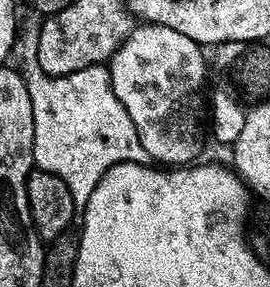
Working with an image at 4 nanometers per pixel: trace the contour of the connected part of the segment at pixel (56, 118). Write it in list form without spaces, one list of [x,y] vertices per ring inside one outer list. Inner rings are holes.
[[[34,29],[22,31],[21,46],[24,46],[21,73],[27,79],[29,96],[33,100],[33,156],[35,166],[40,170],[53,172],[65,180],[69,188],[69,196],[73,196],[76,207],[86,208],[89,204],[89,196],[93,196],[93,188],[105,176],[109,168],[113,168],[118,162],[141,162],[148,161],[145,148],[137,136],[137,128],[129,116],[129,112],[117,100],[117,96],[111,87],[111,72],[106,65],[100,64],[81,68],[72,74],[54,77],[46,74],[39,67],[36,54],[37,34]]]

